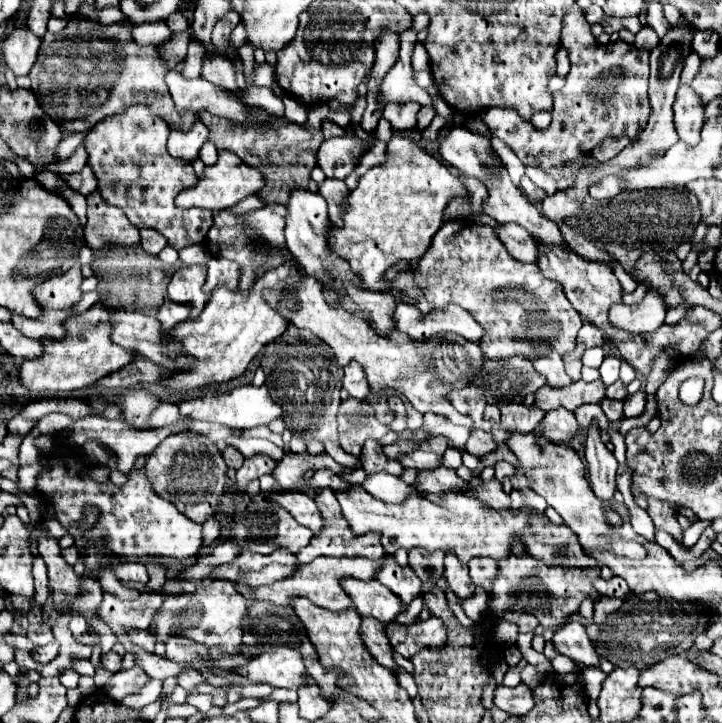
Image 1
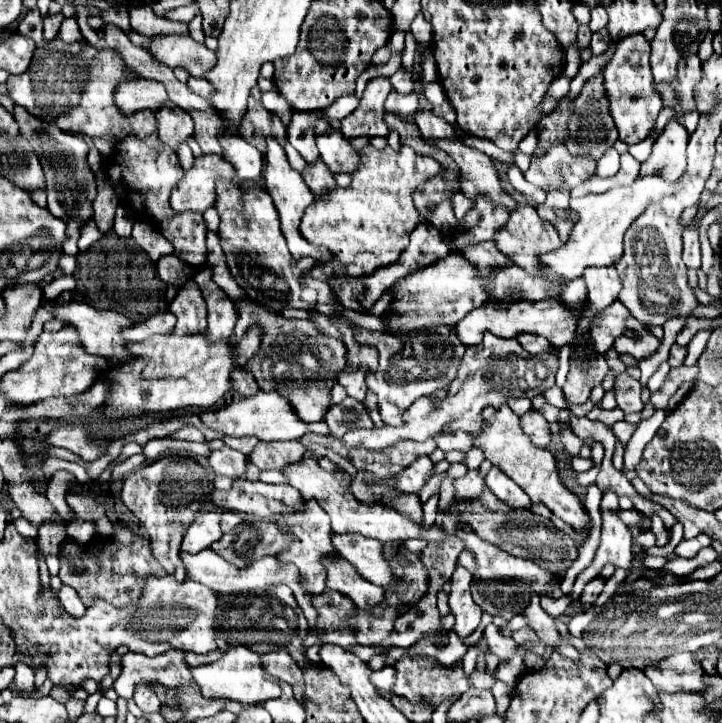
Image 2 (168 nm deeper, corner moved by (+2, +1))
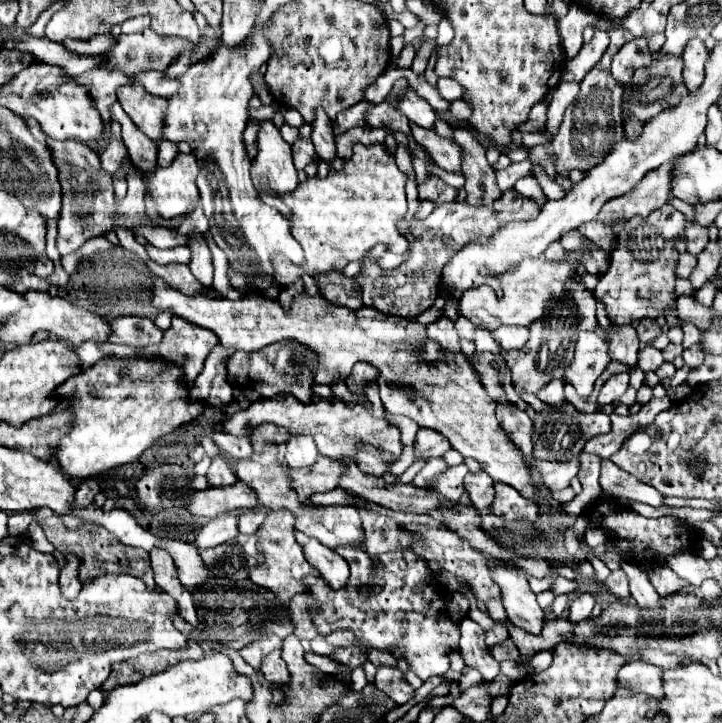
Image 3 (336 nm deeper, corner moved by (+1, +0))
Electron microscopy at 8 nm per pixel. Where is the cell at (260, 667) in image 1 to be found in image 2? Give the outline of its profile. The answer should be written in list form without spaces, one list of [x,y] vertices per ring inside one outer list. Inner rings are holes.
[[[234,645],[224,653],[222,659],[208,663],[208,665],[192,667],[192,677],[204,697],[228,697],[228,699],[240,701],[240,703],[268,701],[270,697],[278,697],[282,693],[282,687],[274,679],[270,679],[268,671],[262,667],[260,659],[262,659],[262,655],[250,651],[248,647]]]

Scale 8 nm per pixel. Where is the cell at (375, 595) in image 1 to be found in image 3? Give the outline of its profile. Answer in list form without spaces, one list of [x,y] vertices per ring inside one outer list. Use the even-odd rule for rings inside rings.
[[[295,530],[295,540],[303,548],[305,560],[319,570],[319,574],[331,584],[331,588],[343,588],[349,578],[349,564],[331,548],[323,546],[319,540],[305,536]]]

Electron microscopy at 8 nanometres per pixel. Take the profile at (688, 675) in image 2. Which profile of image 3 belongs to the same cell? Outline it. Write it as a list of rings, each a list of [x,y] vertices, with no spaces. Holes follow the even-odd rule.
[[[629,662],[619,670],[617,688],[625,688],[631,692],[647,694],[653,698],[661,696],[661,668],[643,664],[643,662]]]

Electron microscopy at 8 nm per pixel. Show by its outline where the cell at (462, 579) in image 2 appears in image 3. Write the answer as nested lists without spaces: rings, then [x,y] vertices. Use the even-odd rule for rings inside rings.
[[[463,618],[461,622],[461,656],[469,668],[479,670],[483,676],[483,682],[493,682],[499,676],[499,662],[495,662],[487,654],[487,644],[485,644],[485,630],[475,624],[469,618]]]

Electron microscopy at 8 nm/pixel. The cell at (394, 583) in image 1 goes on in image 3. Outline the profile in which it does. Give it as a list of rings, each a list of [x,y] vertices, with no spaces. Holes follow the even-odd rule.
[[[345,504],[319,508],[315,514],[311,514],[311,508],[305,506],[303,514],[295,520],[295,528],[333,550],[337,546],[359,546],[363,542],[363,532],[357,532],[363,530],[359,512]]]

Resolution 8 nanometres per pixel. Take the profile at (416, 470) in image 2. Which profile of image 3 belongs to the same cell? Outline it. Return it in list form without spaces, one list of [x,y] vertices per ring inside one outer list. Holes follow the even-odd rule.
[[[361,444],[353,460],[361,472],[371,474],[371,476],[381,476],[389,472],[389,464],[391,464],[391,460],[383,460],[383,456],[379,456],[379,452],[375,452],[369,444]]]

